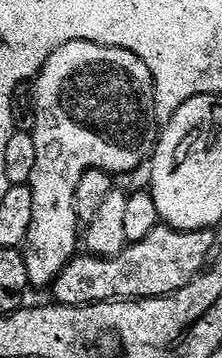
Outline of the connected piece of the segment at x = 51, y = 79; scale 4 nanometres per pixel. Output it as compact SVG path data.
M68 42L62 48L55 50L50 60L46 60L46 64L34 79L34 89L36 92L36 126L30 131L34 136L34 148L38 148L38 161L34 164L34 176L30 183L34 192L34 220L30 223L30 232L26 236L22 249L26 260L26 272L30 272L30 287L38 288L38 286L50 285L67 266L69 269L73 265L77 257L76 246L78 250L82 242L82 226L75 212L75 192L83 174L90 169L100 169L113 176L119 176L119 174L128 174L131 170L138 169L143 162L145 165L158 137L158 119L156 116L156 85L150 68L146 68L146 64L141 58L134 56L134 52L122 48L99 46L97 42Z

